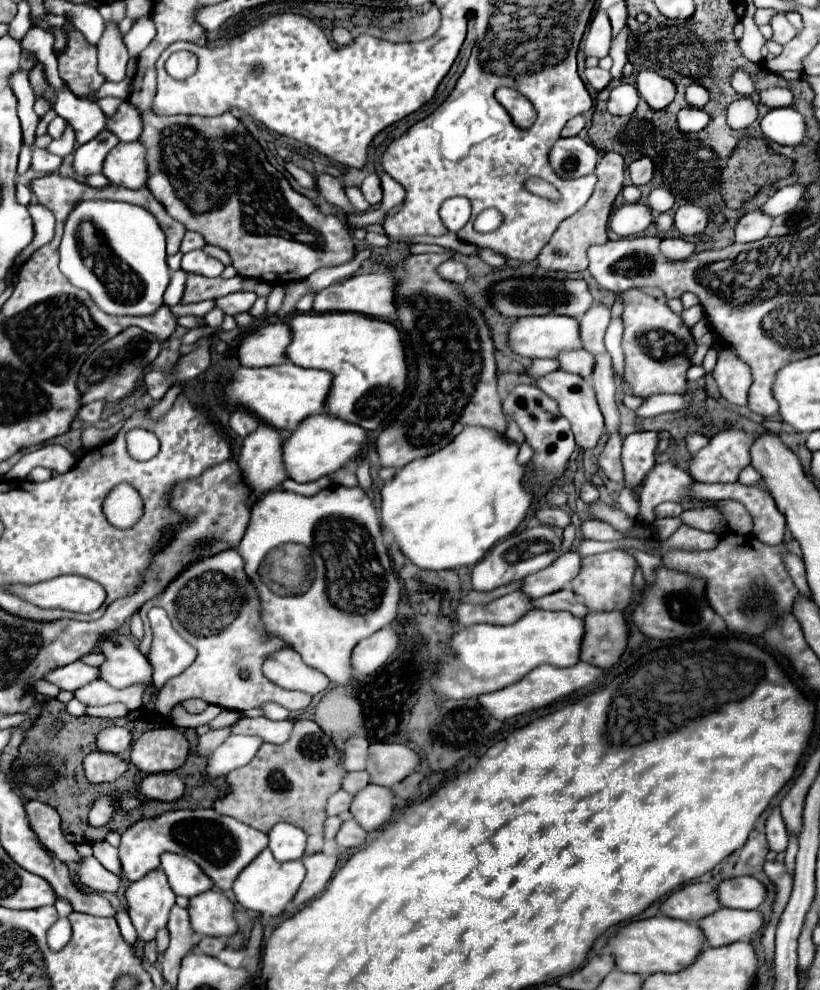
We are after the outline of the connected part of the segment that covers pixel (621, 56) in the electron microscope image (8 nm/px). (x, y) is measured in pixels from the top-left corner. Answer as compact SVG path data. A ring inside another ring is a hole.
M624 26L614 38L612 38L612 48L610 48L610 56L614 58L614 66L612 66L612 76L614 78L622 78L622 68L624 68L624 64L628 62L628 58L626 58L626 40L628 40L628 34L630 34L630 30L628 30L628 26Z

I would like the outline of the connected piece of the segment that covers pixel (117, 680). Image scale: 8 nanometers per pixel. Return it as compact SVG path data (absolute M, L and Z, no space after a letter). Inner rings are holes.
M116 632L108 634L102 640L100 652L106 656L106 662L100 666L102 680L114 688L144 684L144 704L148 704L156 692L148 658L142 656L126 636L120 636Z

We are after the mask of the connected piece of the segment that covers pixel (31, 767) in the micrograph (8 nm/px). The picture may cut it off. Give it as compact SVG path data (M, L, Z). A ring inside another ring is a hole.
M50 700L46 704L42 704L42 714L40 718L28 728L26 732L26 738L20 746L20 756L18 760L14 762L14 780L18 782L18 776L24 774L24 784L20 782L18 786L24 790L24 796L28 800L40 800L40 802L48 802L52 804L54 808L58 808L58 814L62 816L62 830L66 834L66 838L72 842L72 844L94 844L98 840L104 840L106 834L112 830L112 832L118 832L122 834L128 826L132 826L134 822L138 822L140 818L154 818L154 816L160 816L162 812L166 810L174 810L174 808L180 808L178 802L156 802L156 800L146 800L142 808L138 810L132 810L132 812L124 812L120 808L116 808L112 820L102 826L102 828L92 828L86 820L86 810L90 808L92 800L98 800L102 796L108 796L108 792L112 788L108 788L108 784L88 784L86 776L84 776L84 770L82 770L82 760L86 754L90 754L94 750L94 742L96 742L96 734L104 728L104 726L124 726L128 728L134 738L138 738L142 732L150 730L150 728L156 728L158 722L156 722L156 712L150 712L146 708L140 708L140 710L134 710L134 712L128 712L124 718L116 718L116 720L104 720L104 718L92 718L92 716L70 716L66 712L66 706L58 700ZM62 718L62 728L60 730L54 730L54 722Z

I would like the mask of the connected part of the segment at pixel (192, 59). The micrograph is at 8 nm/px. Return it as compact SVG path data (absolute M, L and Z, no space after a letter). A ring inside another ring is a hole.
M176 52L168 58L166 62L166 70L170 76L174 78L186 78L186 76L192 76L194 70L196 70L198 62L196 62L196 56L190 54L190 52Z

